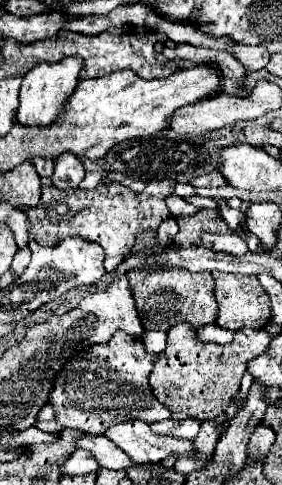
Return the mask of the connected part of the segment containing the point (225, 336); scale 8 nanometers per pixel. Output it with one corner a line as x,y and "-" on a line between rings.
202,326
202,328
198,328
198,336
200,336
202,340
218,342
218,344
227,344
231,342
234,335
235,331
220,328
220,326

